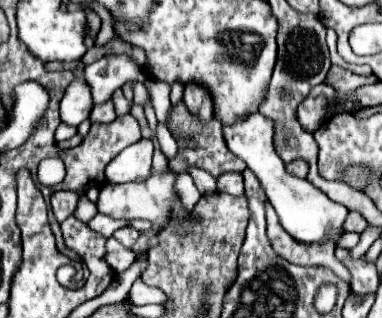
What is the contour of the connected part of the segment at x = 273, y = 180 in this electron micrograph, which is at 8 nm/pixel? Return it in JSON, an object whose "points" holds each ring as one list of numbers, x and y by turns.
{"points":[[256,112,256,116,248,116,248,120,242,120,240,124,234,124,232,128,224,128,224,138,228,142,228,148,232,154,240,156,246,166,254,172,254,176,260,180,270,204,274,206,282,228,296,238,298,242,326,242,326,240,338,240,340,228,344,224,344,218,348,214,346,206,332,202,322,190,312,186,308,180,290,176,284,168,284,162,276,154,272,146,272,120,264,120]]}

